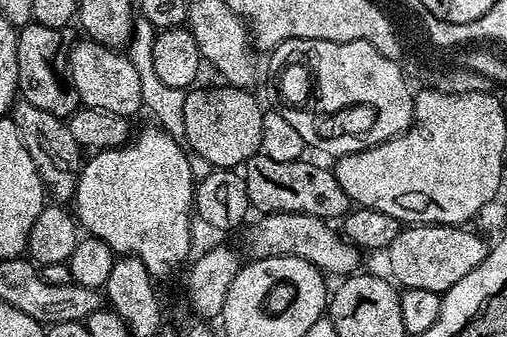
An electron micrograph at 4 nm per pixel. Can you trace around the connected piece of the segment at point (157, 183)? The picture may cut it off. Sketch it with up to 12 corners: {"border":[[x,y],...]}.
{"border":[[161,127],[84,162],[73,214],[162,281],[192,254],[197,181]]}

